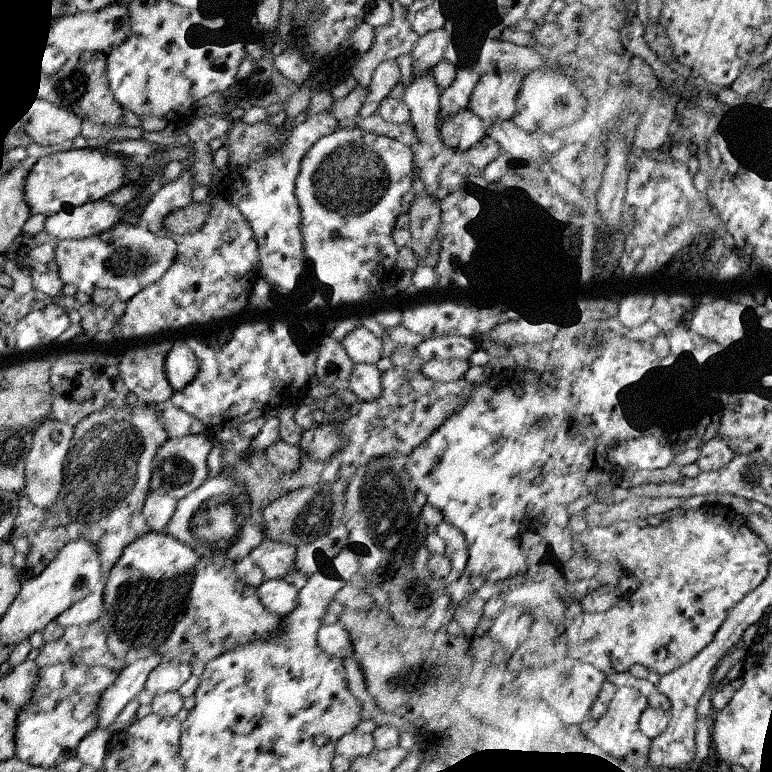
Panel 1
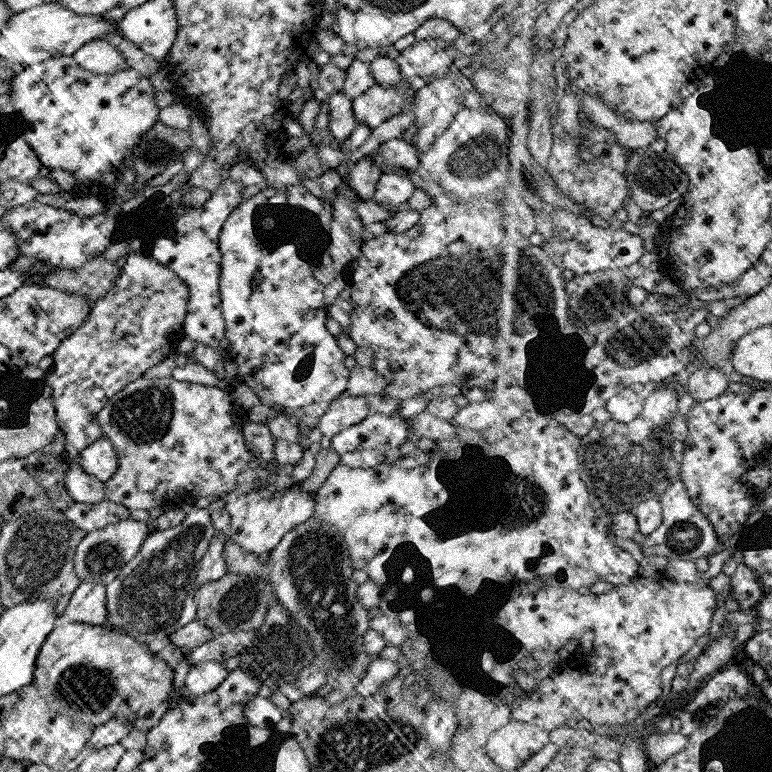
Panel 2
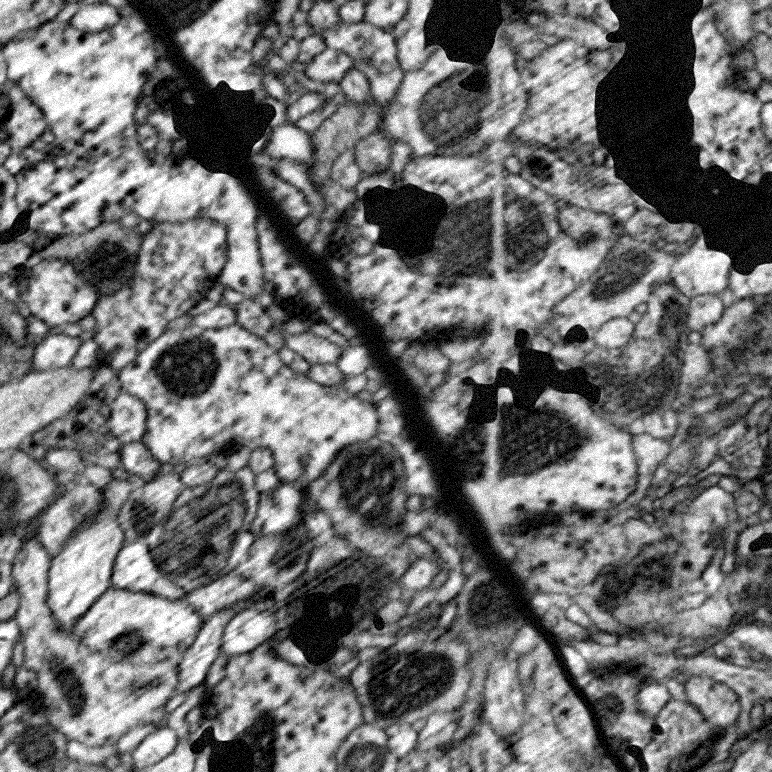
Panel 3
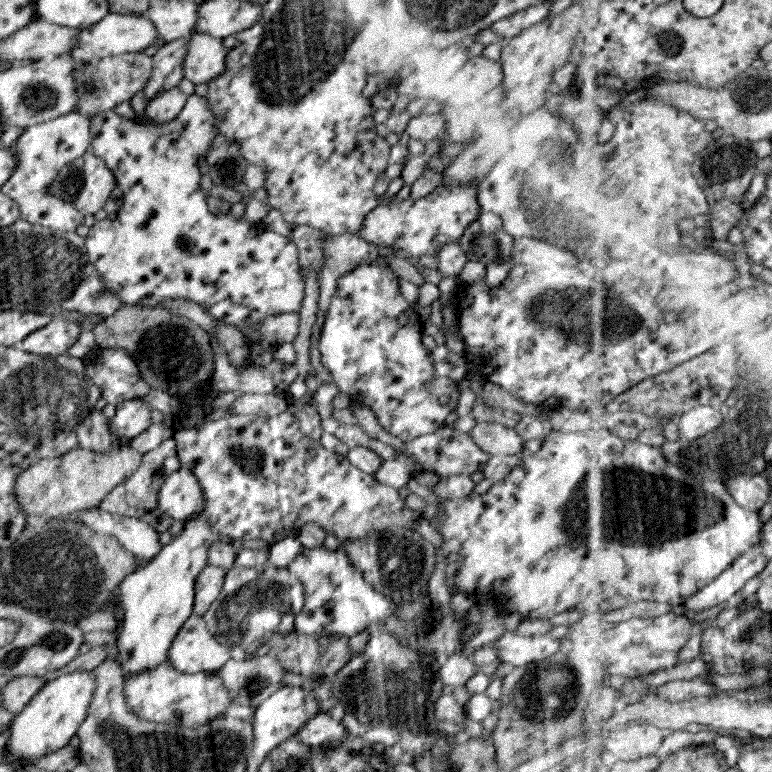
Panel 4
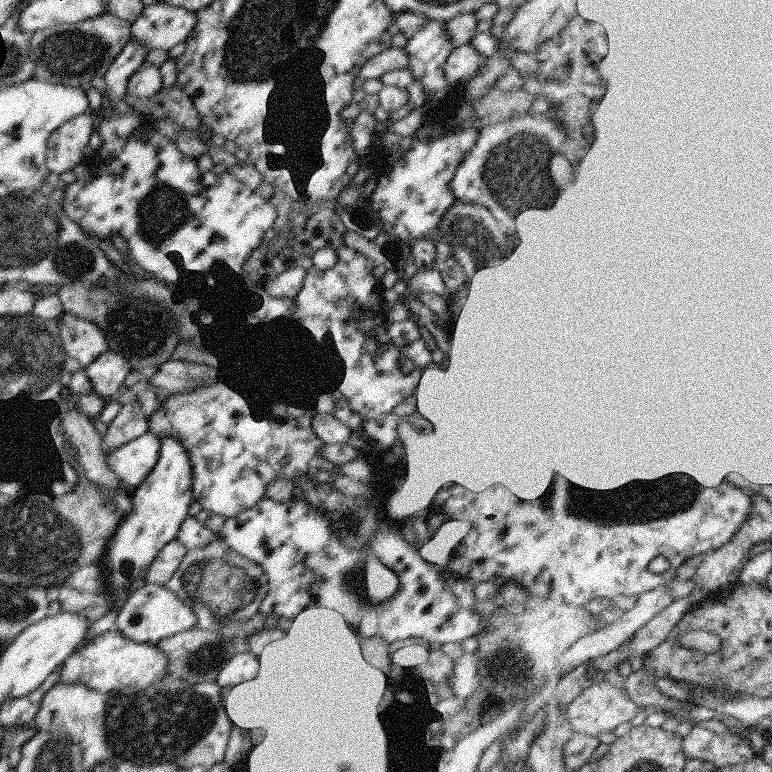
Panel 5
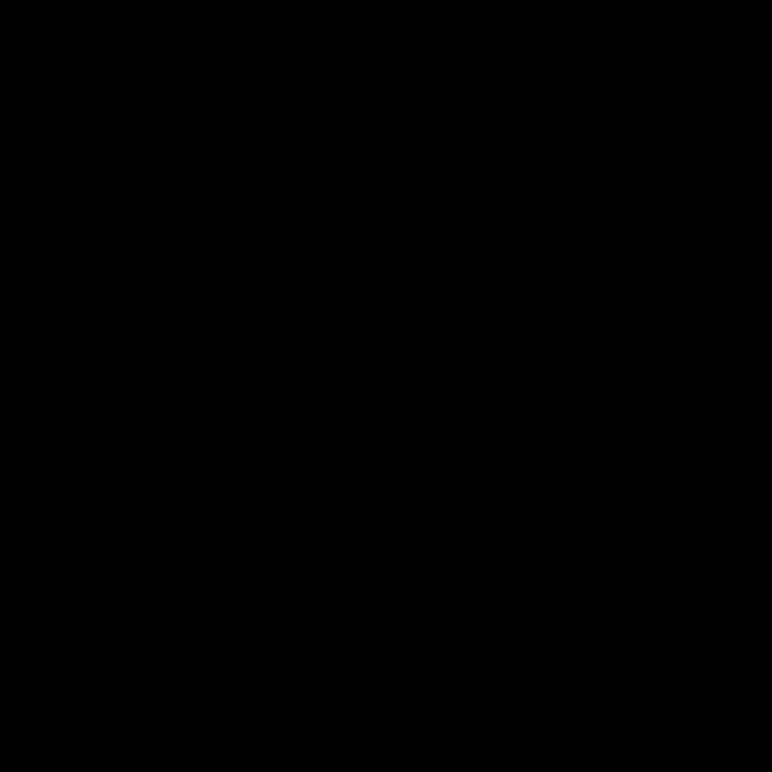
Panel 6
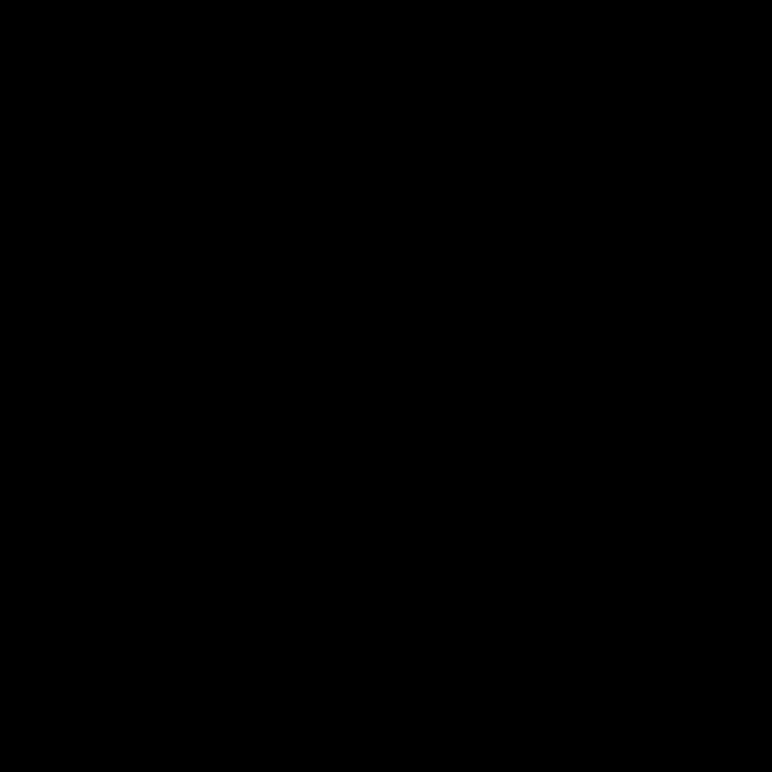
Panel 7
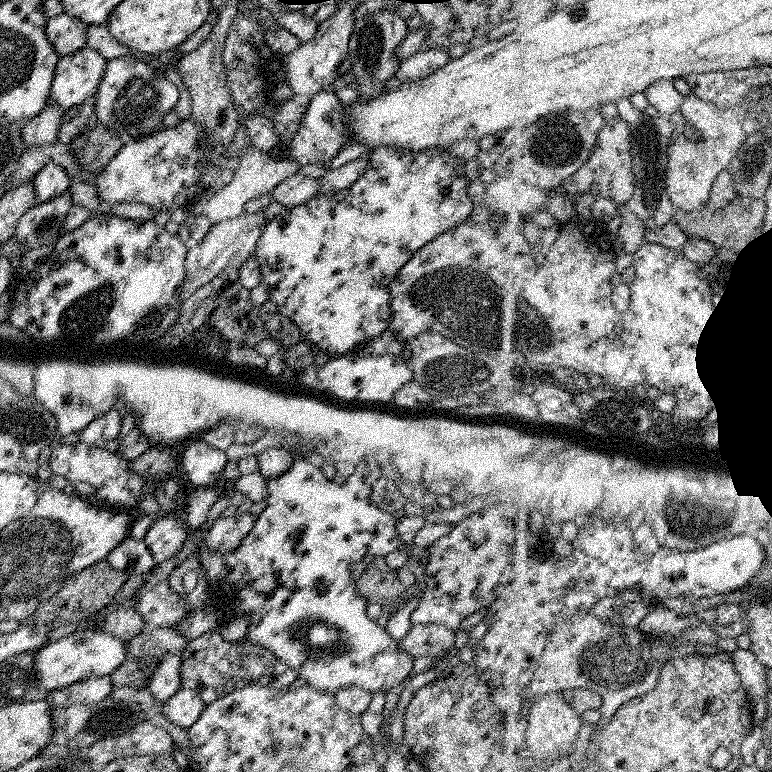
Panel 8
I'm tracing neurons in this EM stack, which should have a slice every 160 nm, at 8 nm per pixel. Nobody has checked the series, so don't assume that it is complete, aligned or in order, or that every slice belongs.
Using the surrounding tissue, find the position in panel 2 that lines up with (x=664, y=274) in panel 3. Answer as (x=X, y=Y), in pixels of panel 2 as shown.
(x=665, y=355)

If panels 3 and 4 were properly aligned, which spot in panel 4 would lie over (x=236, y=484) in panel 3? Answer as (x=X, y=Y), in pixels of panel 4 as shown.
(x=290, y=568)

